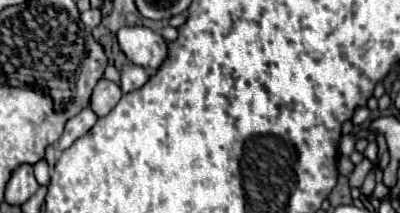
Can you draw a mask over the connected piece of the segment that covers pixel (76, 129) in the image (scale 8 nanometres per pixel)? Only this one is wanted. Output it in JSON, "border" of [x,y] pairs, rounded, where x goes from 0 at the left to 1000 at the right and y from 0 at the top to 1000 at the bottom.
{"border":[[[208,507],[193,545],[173,554],[173,563],[168,563],[168,582],[163,582],[158,638],[153,638],[153,648],[148,648],[148,667],[143,667],[148,704],[173,695],[193,648],[203,648],[208,629],[218,629],[218,620],[233,601],[238,563],[243,563],[243,545],[228,526],[228,507]]]}

